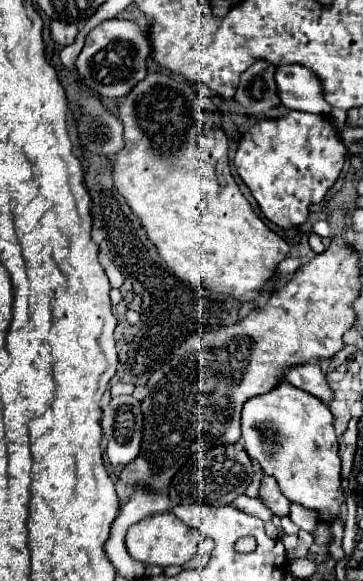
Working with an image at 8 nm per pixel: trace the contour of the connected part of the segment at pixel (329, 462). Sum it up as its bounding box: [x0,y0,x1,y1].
[241,382,343,564]

